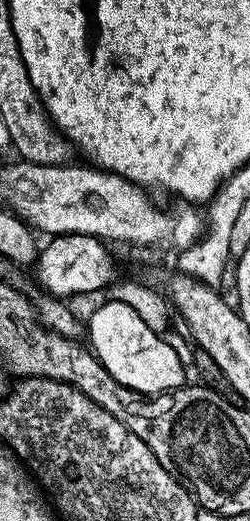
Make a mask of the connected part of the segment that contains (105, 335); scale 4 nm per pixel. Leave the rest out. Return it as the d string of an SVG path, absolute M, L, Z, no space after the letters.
M114 298L108 300L108 304L101 305L92 314L91 321L88 324L86 321L85 324L89 347L101 366L105 366L105 370L109 370L117 382L143 393L147 398L184 387L186 380L183 379L186 378L188 369L169 347L169 342L165 342L160 333L149 330L133 306L125 306L125 302Z

